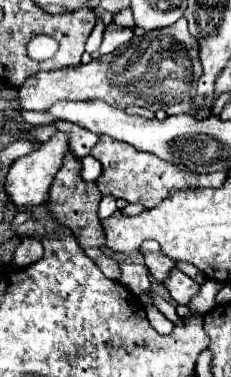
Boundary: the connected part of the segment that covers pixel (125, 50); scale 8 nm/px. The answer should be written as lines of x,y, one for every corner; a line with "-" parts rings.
179,18
169,28
145,32
143,36
133,36
131,42
119,46
119,50
99,56
89,64
33,74
31,78
27,78
25,84
19,86
17,98
21,110
33,112
45,112
61,100
79,102
99,98
119,110
125,110
127,106
141,106
157,112
163,108
169,116
189,112
197,118
205,118
209,114
207,110
201,110
199,114
191,110
191,90
199,78
199,72
201,66
197,44
187,30
187,20

